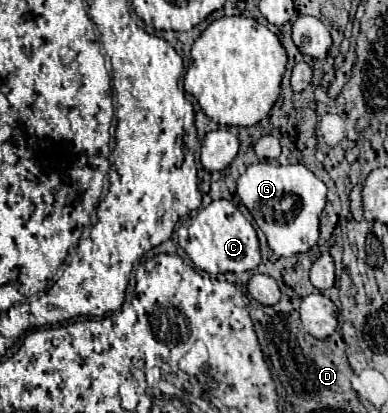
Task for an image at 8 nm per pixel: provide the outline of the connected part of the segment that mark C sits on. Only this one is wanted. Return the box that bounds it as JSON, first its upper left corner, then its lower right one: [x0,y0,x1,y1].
[177,200,261,274]

